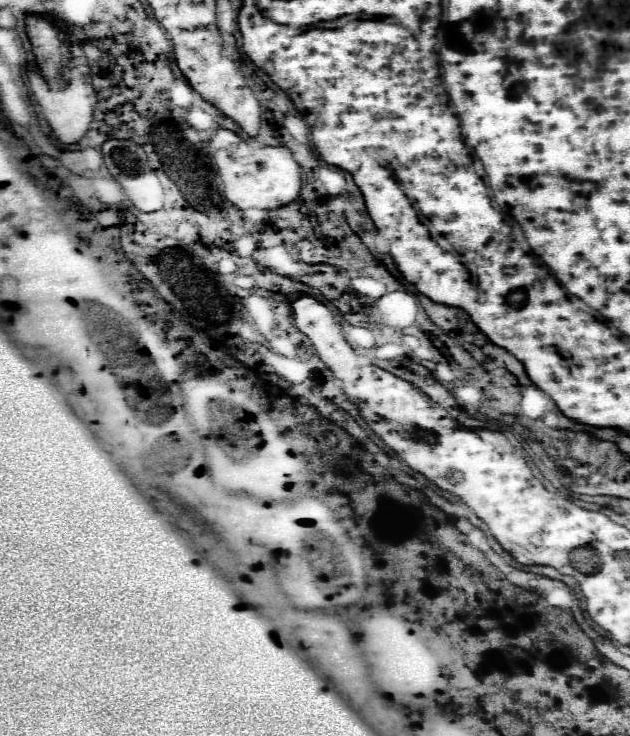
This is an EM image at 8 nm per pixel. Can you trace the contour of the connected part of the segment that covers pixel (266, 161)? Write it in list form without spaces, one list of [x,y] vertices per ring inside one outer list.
[[[217,129],[209,141],[209,151],[223,179],[223,195],[239,209],[277,209],[297,199],[301,189],[301,167],[293,159],[291,149],[277,145],[259,145],[241,139],[235,131]]]

